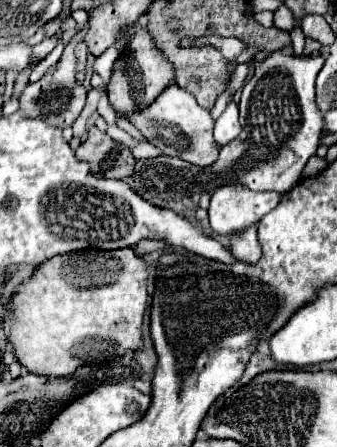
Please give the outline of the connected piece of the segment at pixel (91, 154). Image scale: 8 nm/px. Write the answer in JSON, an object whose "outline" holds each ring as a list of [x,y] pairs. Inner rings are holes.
{"outline":[[[92,127],[88,131],[86,141],[76,149],[76,159],[88,161],[90,163],[90,173],[98,175],[102,169],[102,163],[110,157],[110,153],[114,151],[116,141],[110,139],[104,131],[100,131],[98,127]],[[96,161],[96,163],[92,163]]]}

